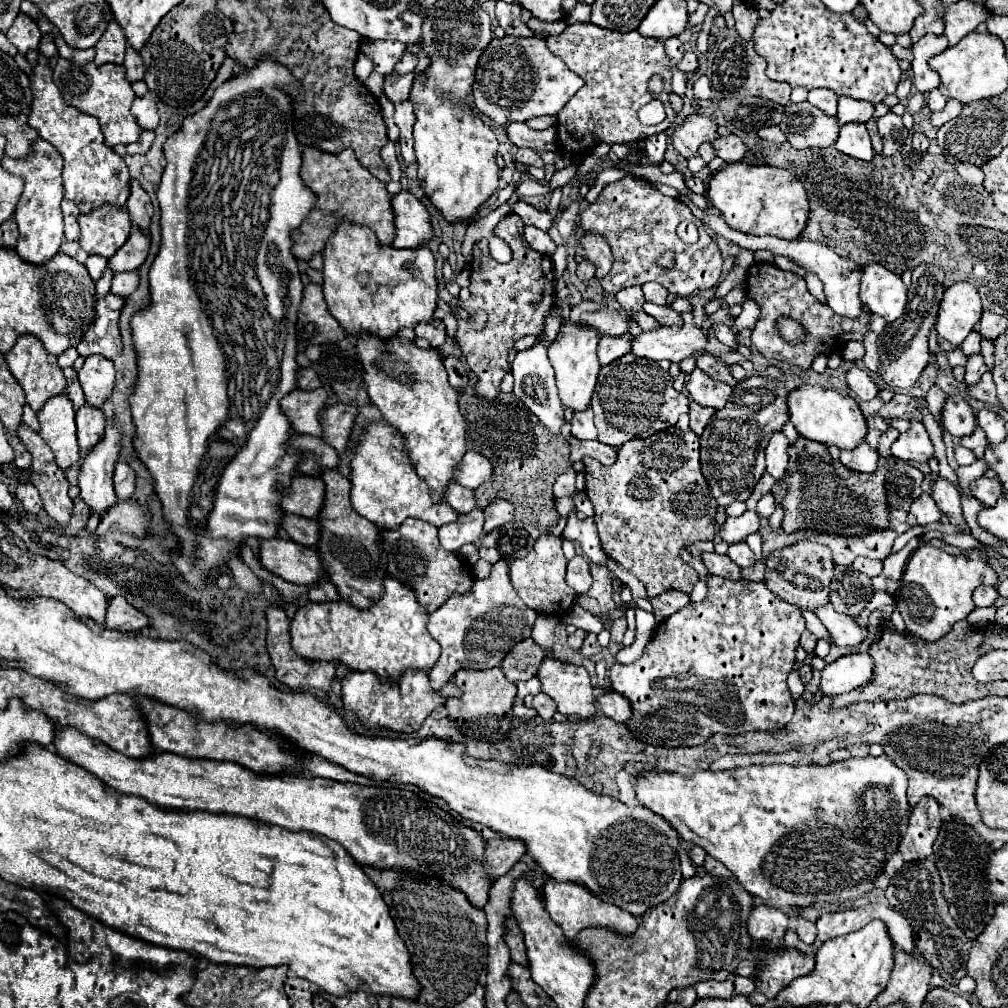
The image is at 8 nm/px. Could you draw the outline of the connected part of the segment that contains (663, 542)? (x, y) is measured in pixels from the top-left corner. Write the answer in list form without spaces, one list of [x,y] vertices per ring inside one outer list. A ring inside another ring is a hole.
[[[672,428],[672,432],[658,432],[656,436],[624,444],[618,448],[618,460],[612,466],[602,466],[590,456],[582,458],[586,466],[586,494],[596,510],[594,520],[602,550],[608,558],[630,570],[646,586],[648,596],[660,596],[668,590],[682,590],[686,594],[692,592],[698,582],[698,572],[682,562],[680,548],[714,538],[718,502],[710,494],[710,486],[702,476],[698,446],[700,438],[696,438],[692,430],[680,432],[678,428]]]

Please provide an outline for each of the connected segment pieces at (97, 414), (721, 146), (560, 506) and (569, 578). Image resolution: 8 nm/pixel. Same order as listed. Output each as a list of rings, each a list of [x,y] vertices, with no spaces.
[[[84,404],[76,410],[78,444],[82,450],[92,450],[102,440],[104,424],[106,424],[106,416],[100,408]]]
[[[730,134],[726,138],[716,138],[712,142],[712,148],[714,148],[716,156],[722,158],[724,162],[728,162],[728,164],[730,162],[740,162],[746,156],[746,150],[748,150],[742,144],[742,140],[738,136],[734,136],[734,134]]]
[[[562,496],[562,498],[556,498],[556,510],[562,518],[568,518],[574,510],[574,502],[570,496]]]
[[[574,556],[568,562],[568,570],[566,570],[566,584],[576,590],[578,594],[584,594],[590,590],[592,586],[592,576],[590,576],[590,566],[582,556]]]

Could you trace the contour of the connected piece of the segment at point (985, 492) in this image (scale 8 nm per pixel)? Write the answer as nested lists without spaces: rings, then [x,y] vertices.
[[[986,476],[976,478],[974,482],[970,482],[970,492],[984,504],[984,506],[992,506],[996,504],[996,500],[1002,496],[1002,484],[1000,480],[990,480]]]

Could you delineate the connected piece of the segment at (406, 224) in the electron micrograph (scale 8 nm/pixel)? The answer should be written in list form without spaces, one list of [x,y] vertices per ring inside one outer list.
[[[400,190],[398,194],[394,194],[392,212],[396,224],[392,248],[414,248],[430,238],[430,216],[412,192]]]

